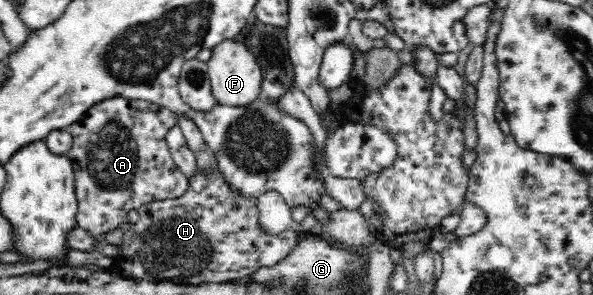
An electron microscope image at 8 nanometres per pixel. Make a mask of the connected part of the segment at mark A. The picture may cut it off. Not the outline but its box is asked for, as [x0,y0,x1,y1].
[64,97,189,243]

